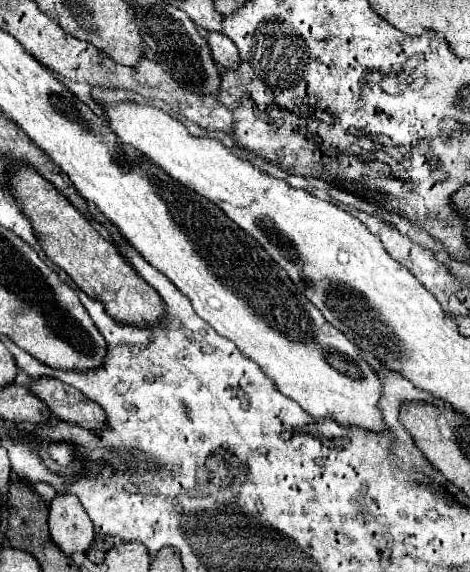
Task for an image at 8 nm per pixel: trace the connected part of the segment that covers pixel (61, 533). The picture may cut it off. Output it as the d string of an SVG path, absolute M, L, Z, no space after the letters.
M73 493L55 495L49 503L49 531L51 539L67 555L85 553L93 543L91 519Z

